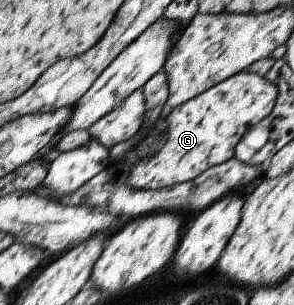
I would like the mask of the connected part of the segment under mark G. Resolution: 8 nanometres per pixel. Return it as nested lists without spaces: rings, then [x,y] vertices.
[[[241,71],[227,80],[212,86],[191,100],[174,108],[167,117],[168,127],[164,131],[164,145],[154,155],[148,155],[130,168],[127,182],[137,190],[155,190],[193,180],[202,172],[234,157],[235,147],[241,137],[258,122],[271,114],[276,105],[278,86],[260,74]]]

